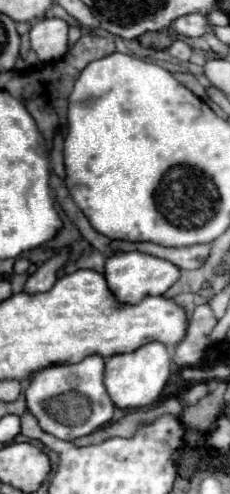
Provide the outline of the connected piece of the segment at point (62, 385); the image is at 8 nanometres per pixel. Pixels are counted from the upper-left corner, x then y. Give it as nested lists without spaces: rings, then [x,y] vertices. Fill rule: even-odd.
[[[90,355],[90,357],[86,357],[84,361],[80,361],[80,363],[76,363],[76,365],[52,365],[52,367],[40,369],[40,371],[32,377],[32,381],[30,381],[30,385],[28,385],[26,393],[24,393],[24,395],[26,395],[28,413],[32,413],[32,415],[36,417],[36,421],[38,421],[38,425],[42,427],[44,433],[50,433],[50,435],[54,435],[54,437],[58,437],[58,439],[64,439],[64,441],[74,441],[74,439],[78,439],[78,437],[82,437],[82,435],[88,435],[88,433],[96,431],[98,427],[110,423],[110,421],[112,421],[112,415],[114,415],[114,405],[110,405],[110,401],[106,399],[106,387],[104,387],[102,375],[104,375],[104,357],[100,357],[100,355]],[[64,391],[78,391],[78,393],[90,397],[94,409],[92,409],[90,419],[88,419],[84,425],[66,427],[66,425],[62,425],[62,423],[52,421],[52,419],[46,415],[46,411],[42,411],[42,403],[44,403],[46,399],[50,399],[50,397],[54,397],[54,395],[58,395],[58,393],[64,393]]]

